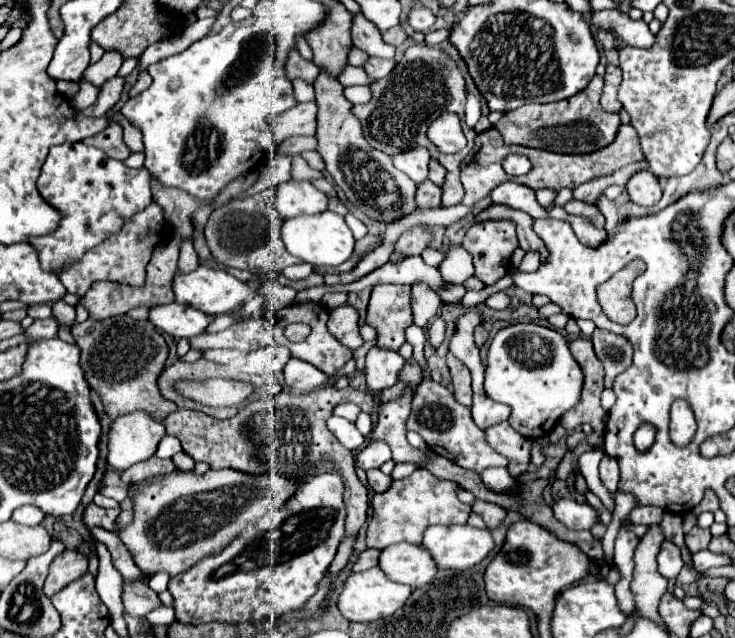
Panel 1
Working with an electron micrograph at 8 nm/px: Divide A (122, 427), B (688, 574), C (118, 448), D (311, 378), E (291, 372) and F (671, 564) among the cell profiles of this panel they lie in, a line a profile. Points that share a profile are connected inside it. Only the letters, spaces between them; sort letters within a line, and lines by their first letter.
A C
B
D E
F

